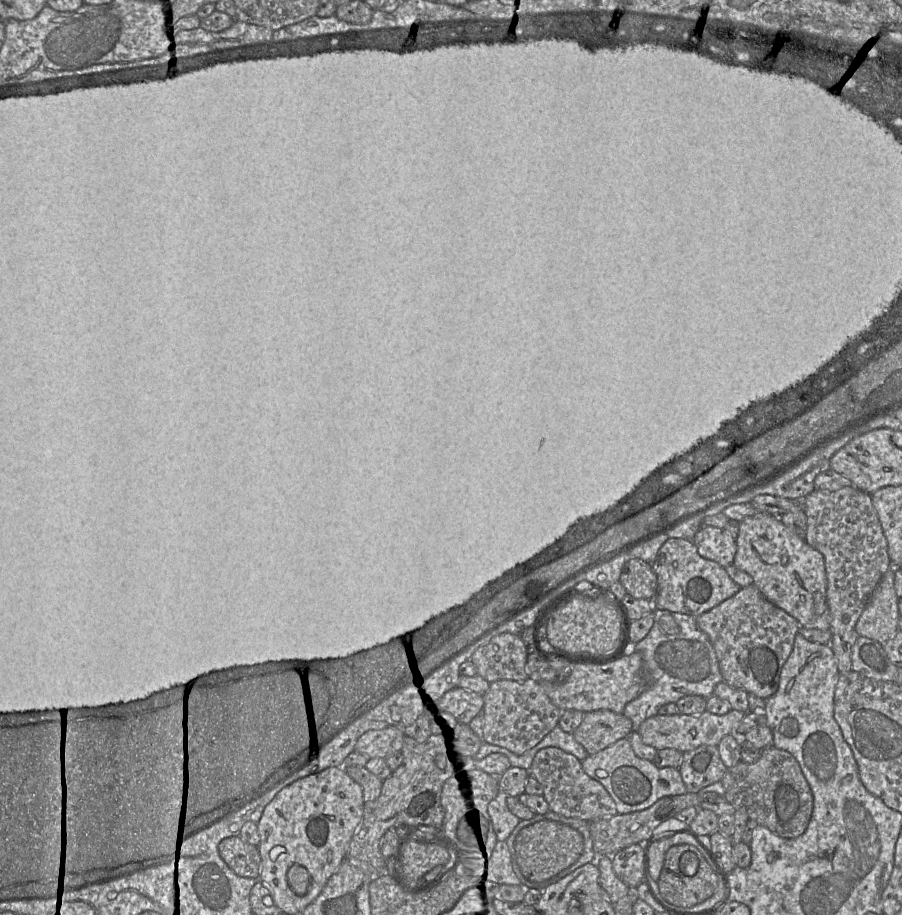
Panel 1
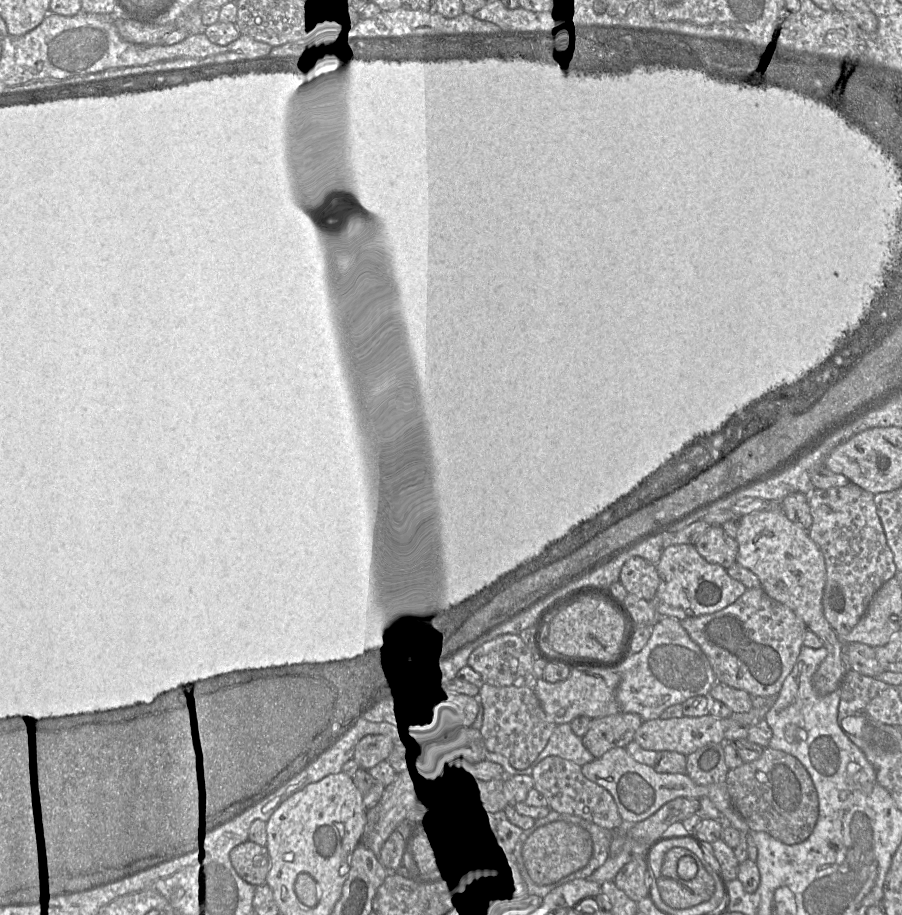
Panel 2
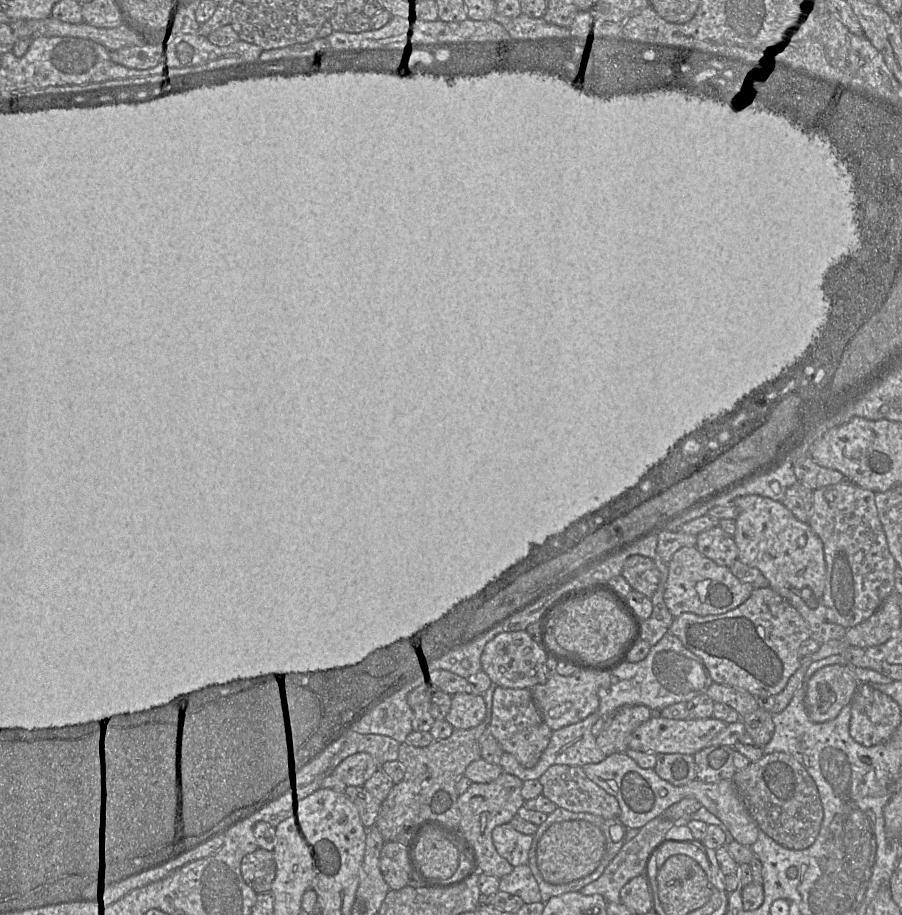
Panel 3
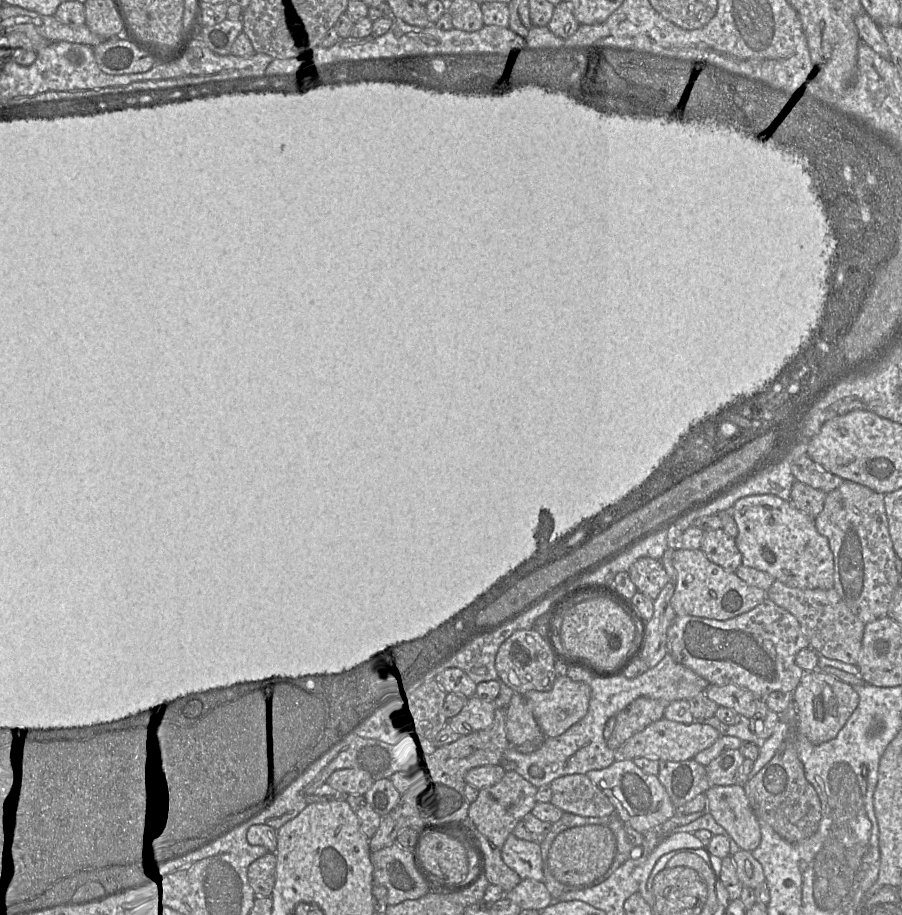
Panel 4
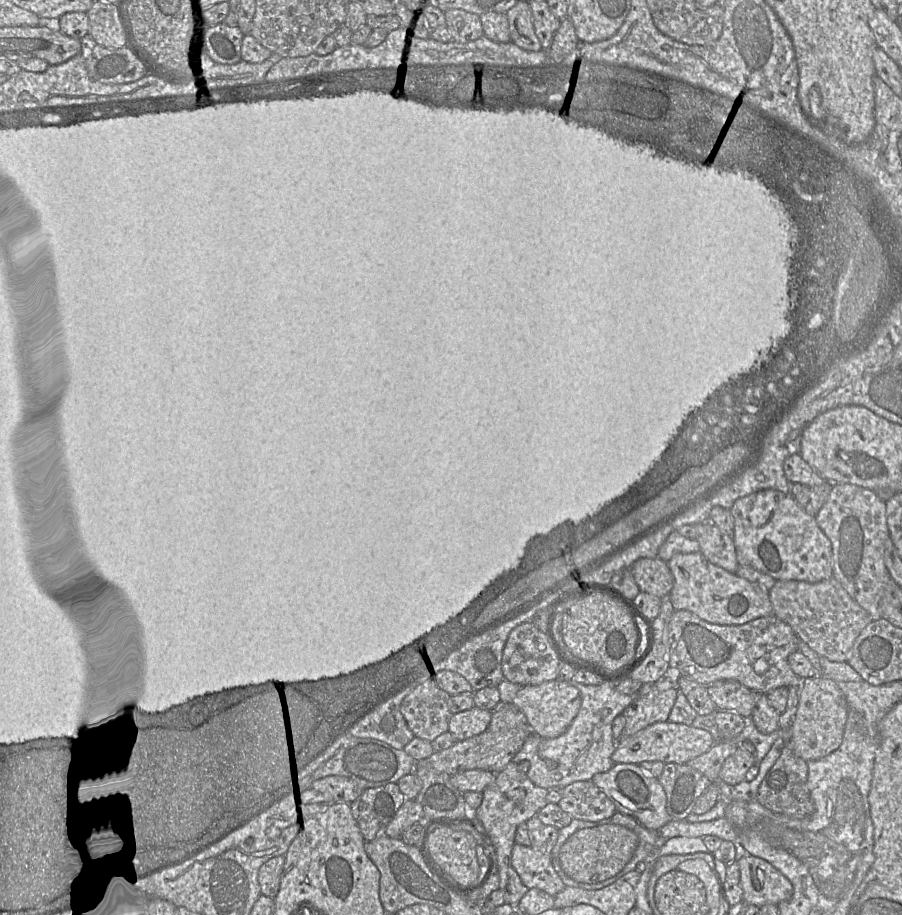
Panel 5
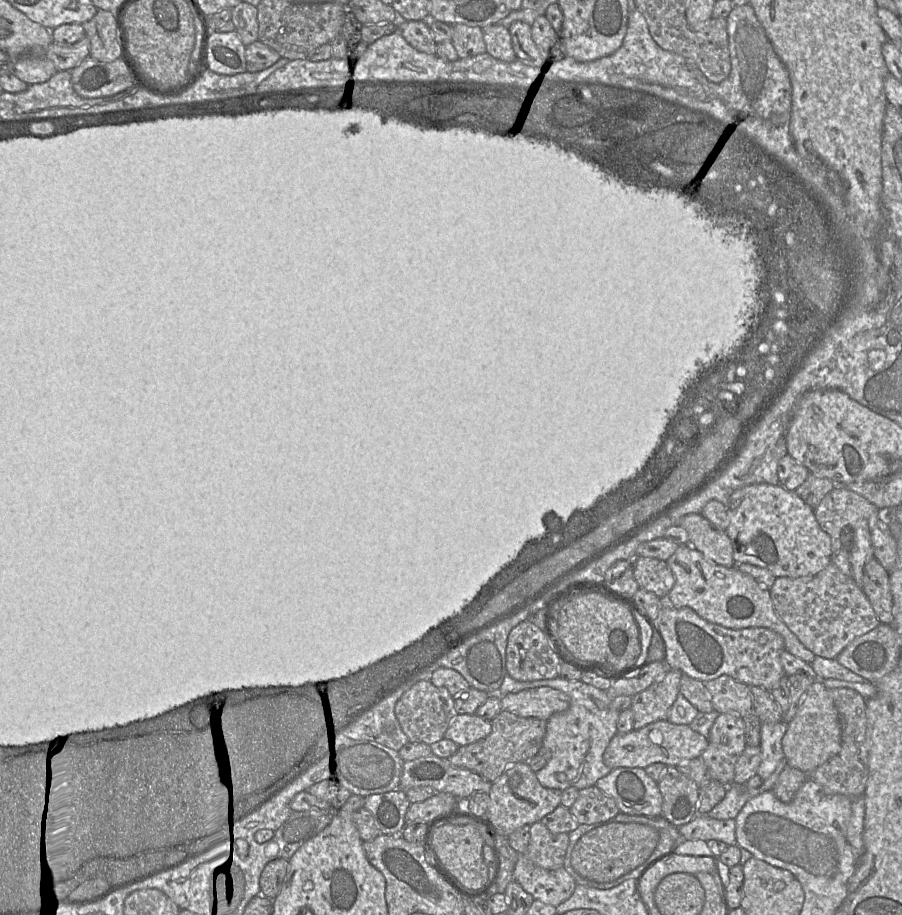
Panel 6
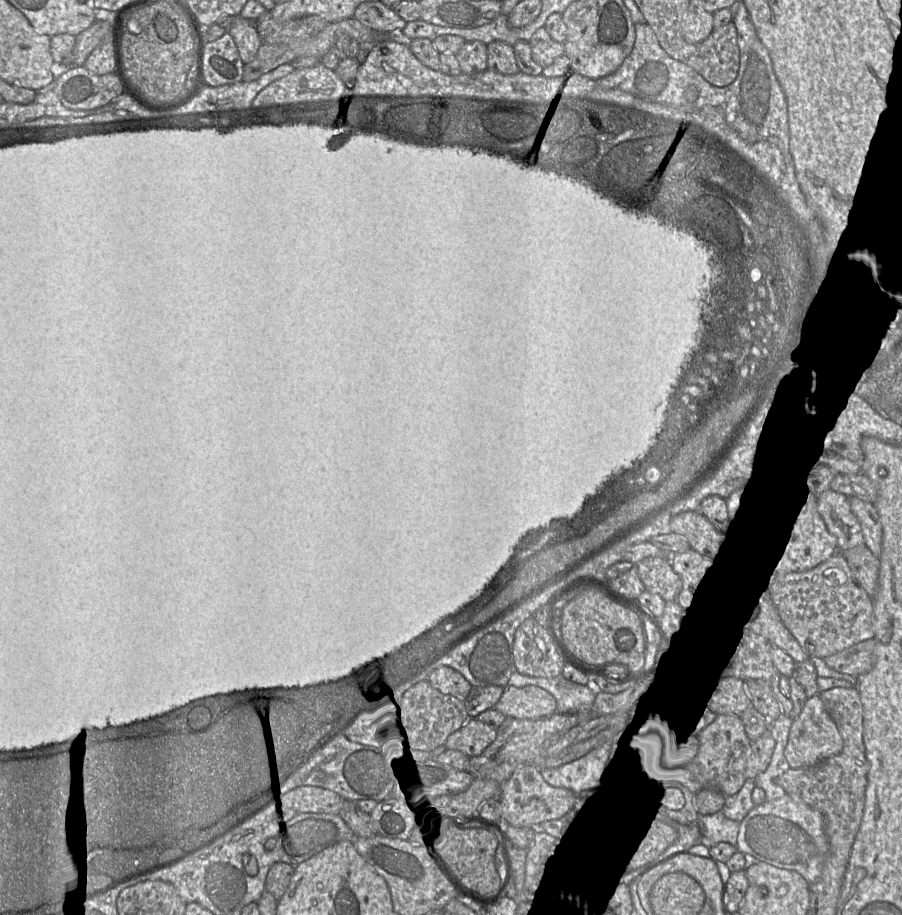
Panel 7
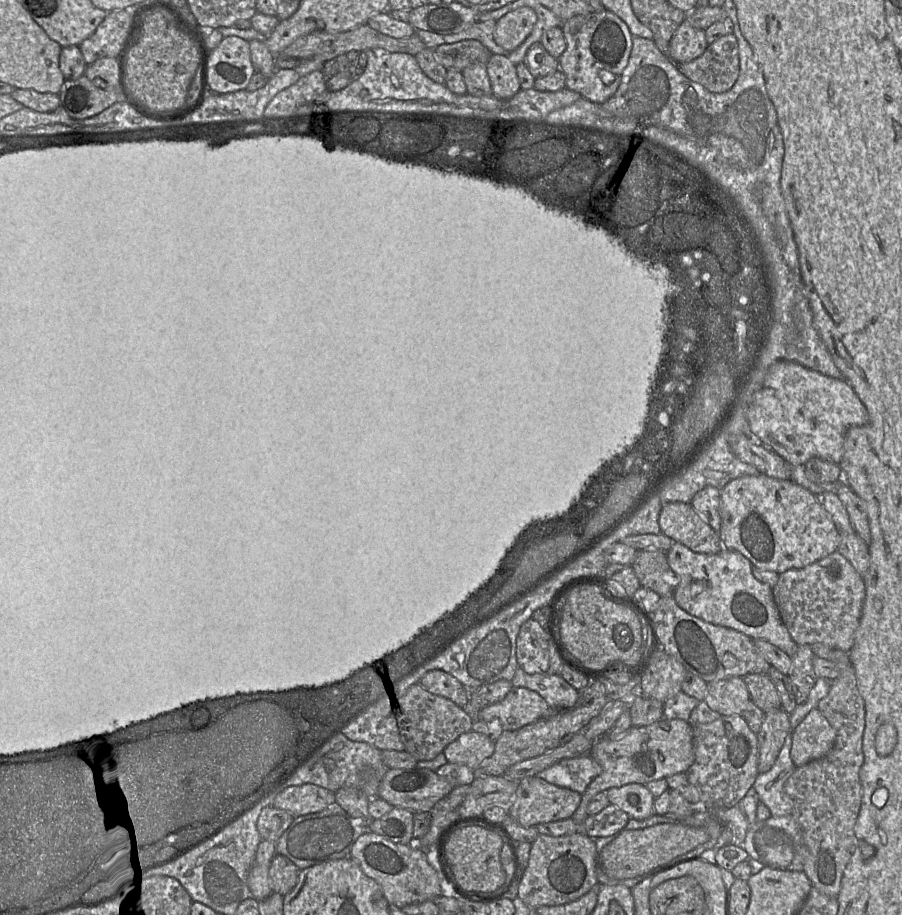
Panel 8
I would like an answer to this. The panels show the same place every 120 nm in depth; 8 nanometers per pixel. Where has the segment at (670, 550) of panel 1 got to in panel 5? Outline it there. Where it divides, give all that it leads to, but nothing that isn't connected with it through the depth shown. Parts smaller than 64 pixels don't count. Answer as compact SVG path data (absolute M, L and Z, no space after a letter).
M700 551L675 554L668 566L674 577L668 596L675 610L689 610L699 618L719 625L741 625L774 614L769 591L711 563Z

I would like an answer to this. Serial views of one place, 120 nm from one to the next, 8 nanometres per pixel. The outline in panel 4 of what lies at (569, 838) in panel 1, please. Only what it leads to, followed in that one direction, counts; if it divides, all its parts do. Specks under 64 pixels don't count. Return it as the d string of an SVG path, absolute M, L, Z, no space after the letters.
M584 825L566 829L553 840L548 851L552 876L571 889L593 885L611 867L616 854L616 839L605 825Z

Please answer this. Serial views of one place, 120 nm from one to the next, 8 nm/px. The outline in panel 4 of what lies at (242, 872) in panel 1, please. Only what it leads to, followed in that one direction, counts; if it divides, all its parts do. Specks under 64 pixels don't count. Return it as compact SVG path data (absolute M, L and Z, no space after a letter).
M268 852L248 867L248 882L257 897L271 897L276 881L277 857Z

